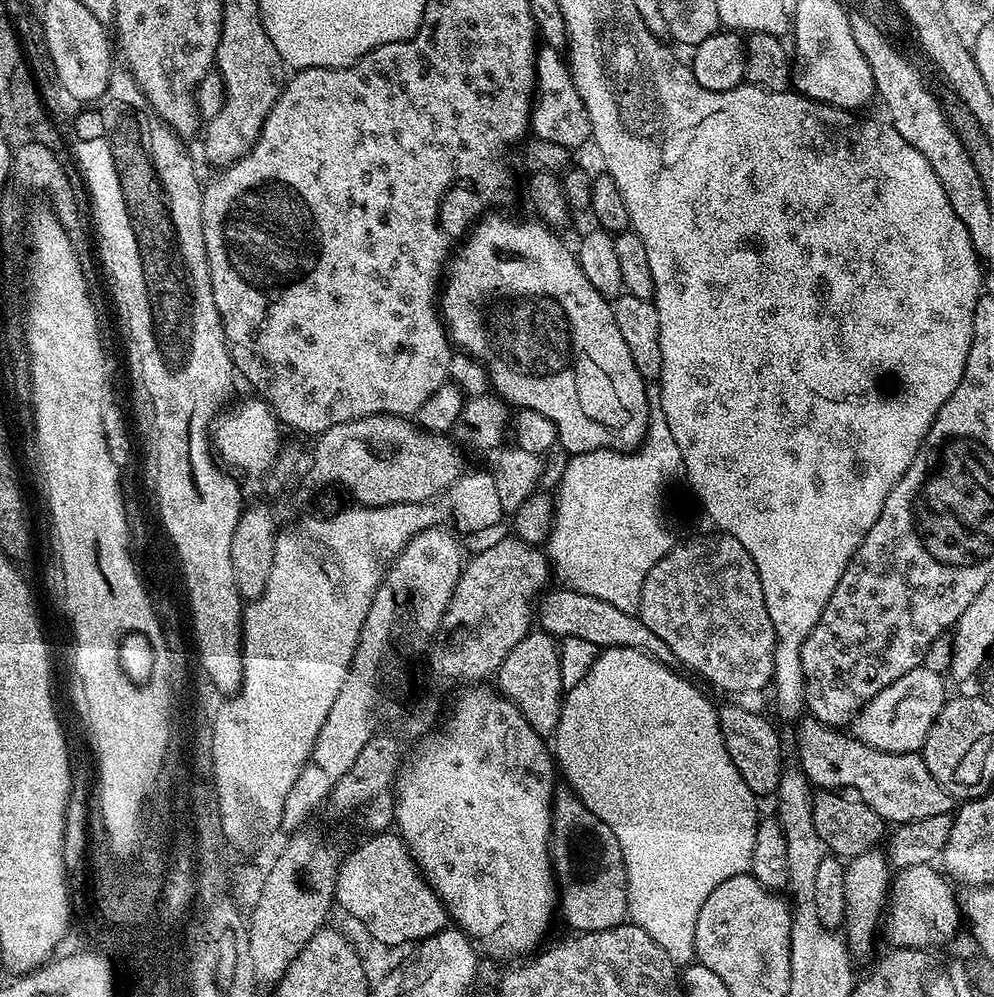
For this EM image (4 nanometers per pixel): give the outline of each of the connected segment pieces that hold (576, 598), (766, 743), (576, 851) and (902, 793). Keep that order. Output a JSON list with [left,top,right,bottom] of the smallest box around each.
[[534,586,674,665],[719,704,786,798],[552,790,628,933],[796,718,954,826]]

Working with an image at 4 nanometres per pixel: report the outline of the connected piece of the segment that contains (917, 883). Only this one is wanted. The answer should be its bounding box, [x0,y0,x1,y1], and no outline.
[882,863,962,950]

